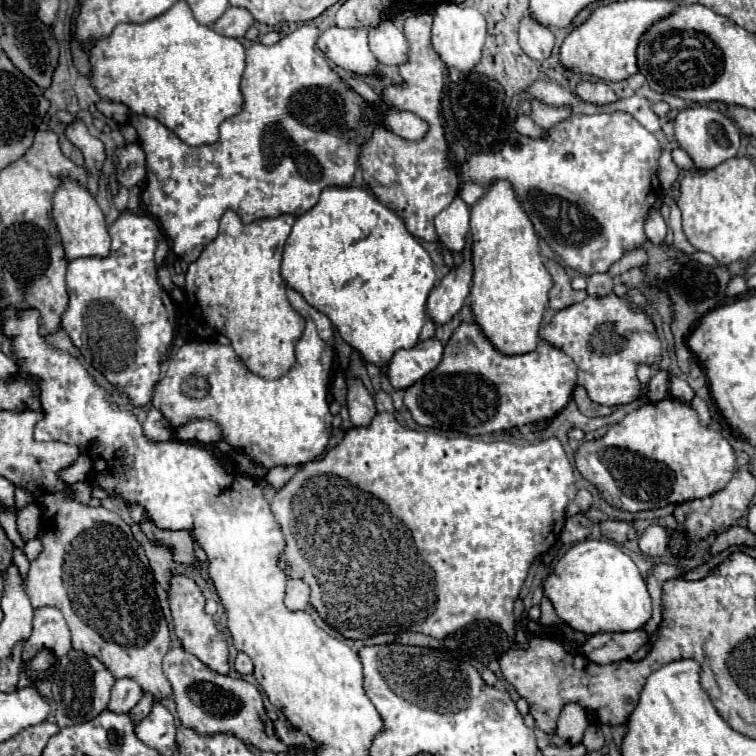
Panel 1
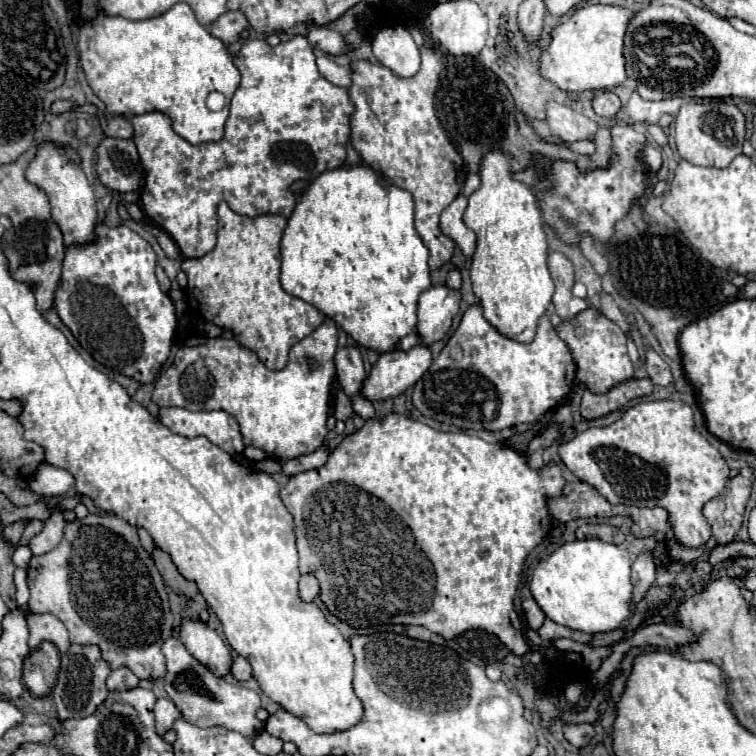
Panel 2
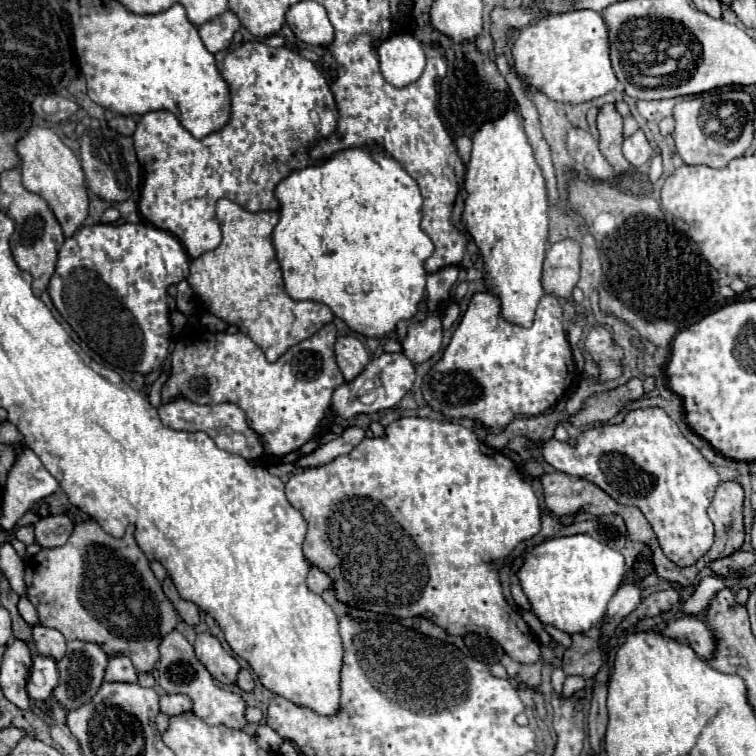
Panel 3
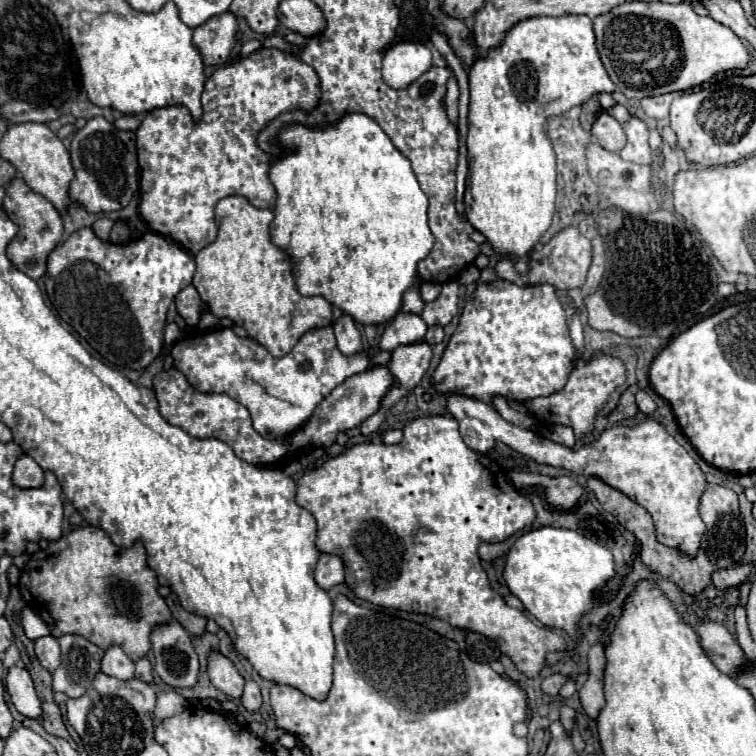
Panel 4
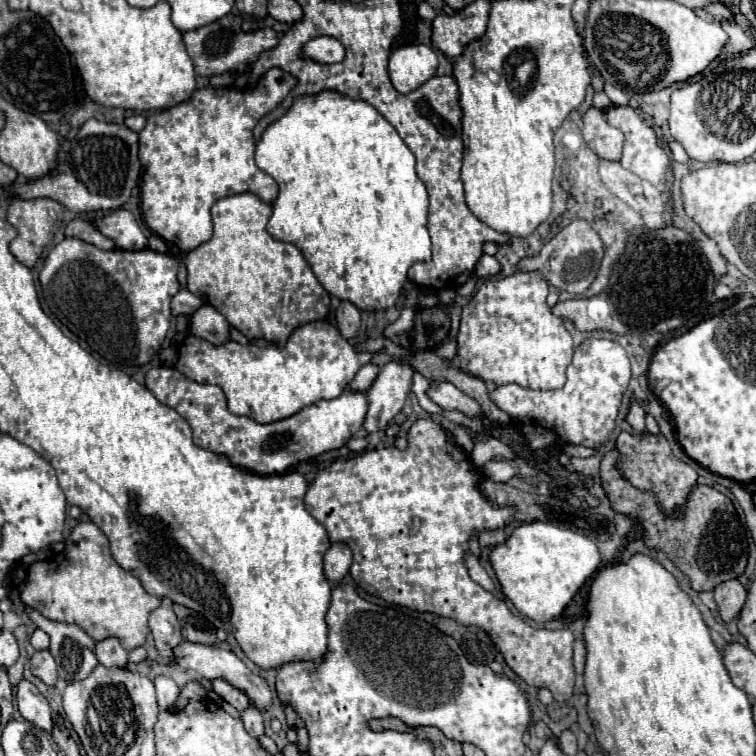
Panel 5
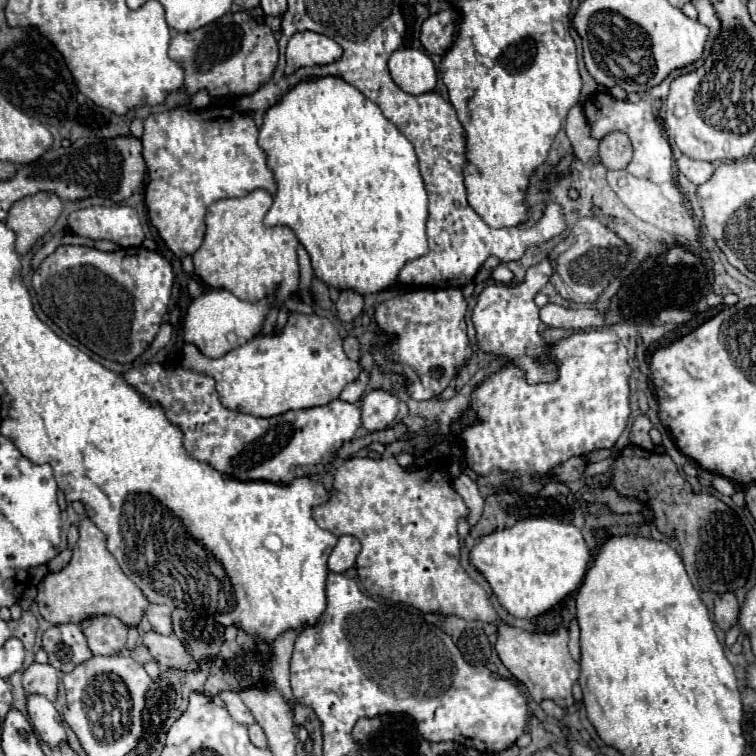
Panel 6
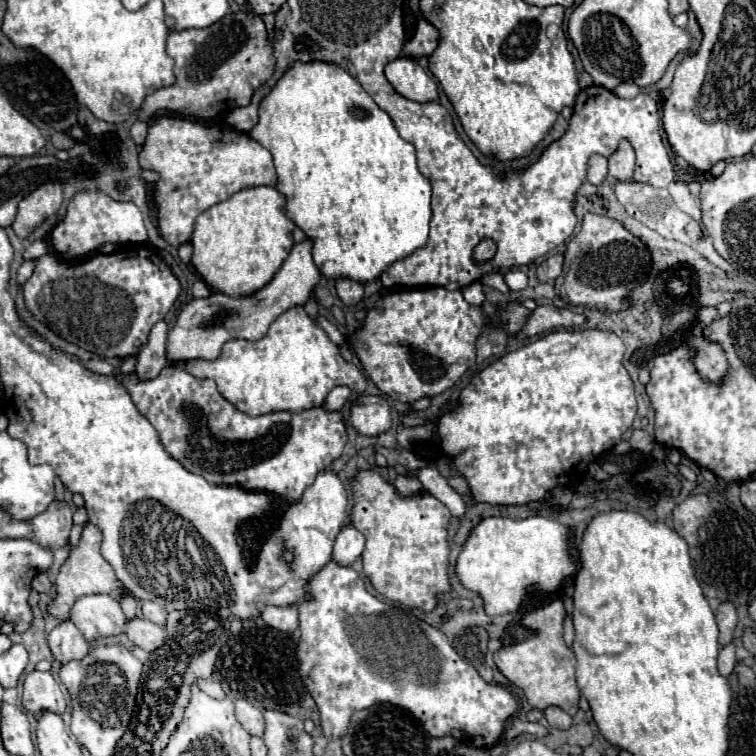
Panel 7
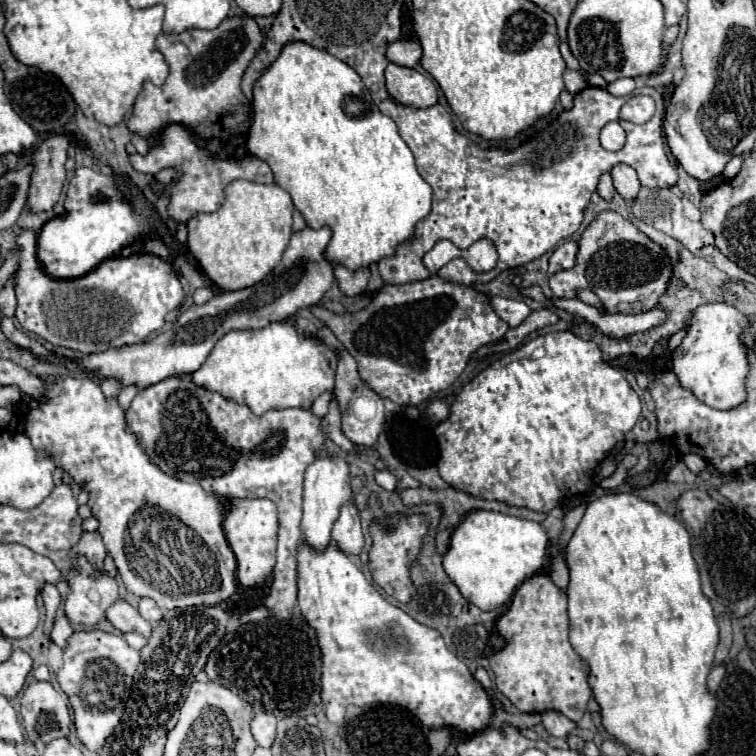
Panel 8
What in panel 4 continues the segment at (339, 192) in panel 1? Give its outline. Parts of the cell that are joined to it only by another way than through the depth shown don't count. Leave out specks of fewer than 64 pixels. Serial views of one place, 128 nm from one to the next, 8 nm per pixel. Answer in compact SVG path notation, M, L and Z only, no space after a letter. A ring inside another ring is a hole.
M346 114L340 122L336 122L332 126L324 126L324 128L304 128L302 124L292 124L292 126L288 126L280 132L278 140L284 148L290 148L292 152L278 158L278 162L274 162L274 166L270 170L270 180L272 180L272 184L276 188L276 194L278 194L278 202L276 202L276 208L274 208L276 216L270 224L270 238L278 248L288 252L288 256L294 264L292 272L294 272L298 292L302 296L324 296L330 304L338 306L344 314L352 316L354 322L360 322L364 326L368 326L368 324L378 326L378 324L390 322L402 308L404 292L412 286L422 284L422 280L418 278L418 262L430 254L432 244L434 244L434 236L428 228L428 218L426 218L428 198L418 186L418 180L416 180L416 176L412 172L412 166L410 166L410 160L404 158L394 148L392 140L382 132L382 128L364 114Z

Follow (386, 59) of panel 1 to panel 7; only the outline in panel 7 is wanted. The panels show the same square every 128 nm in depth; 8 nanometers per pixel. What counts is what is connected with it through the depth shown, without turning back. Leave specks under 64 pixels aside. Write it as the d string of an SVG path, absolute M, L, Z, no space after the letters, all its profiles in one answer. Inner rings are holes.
M400 56L386 66L386 78L402 96L416 102L430 102L438 98L436 82L426 74L426 70L408 56Z

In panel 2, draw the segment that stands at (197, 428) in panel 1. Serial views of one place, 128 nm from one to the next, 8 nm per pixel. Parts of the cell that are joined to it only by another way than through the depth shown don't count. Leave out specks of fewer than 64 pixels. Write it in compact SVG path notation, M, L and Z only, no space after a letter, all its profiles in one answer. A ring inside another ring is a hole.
M160 408L160 422L174 434L204 436L228 454L240 454L244 442L238 422L228 412L190 412L184 408Z

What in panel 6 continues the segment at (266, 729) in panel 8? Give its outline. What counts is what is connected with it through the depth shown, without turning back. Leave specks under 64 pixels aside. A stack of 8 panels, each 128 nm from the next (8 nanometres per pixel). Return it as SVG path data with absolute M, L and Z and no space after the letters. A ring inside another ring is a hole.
M220 692L220 698L224 700L230 716L236 720L236 722L242 722L246 726L254 724L254 716L252 712L244 706L244 702L240 700L240 696L236 692Z

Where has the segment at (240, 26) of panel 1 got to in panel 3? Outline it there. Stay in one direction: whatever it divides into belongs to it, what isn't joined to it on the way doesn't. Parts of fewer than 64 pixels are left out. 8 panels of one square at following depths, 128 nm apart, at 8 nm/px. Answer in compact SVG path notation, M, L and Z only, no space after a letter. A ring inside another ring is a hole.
M224 12L220 14L218 18L202 24L198 28L200 32L200 38L204 42L204 46L216 54L220 50L226 50L230 44L232 44L232 38L234 38L234 32L240 28L240 20L236 18L234 12Z

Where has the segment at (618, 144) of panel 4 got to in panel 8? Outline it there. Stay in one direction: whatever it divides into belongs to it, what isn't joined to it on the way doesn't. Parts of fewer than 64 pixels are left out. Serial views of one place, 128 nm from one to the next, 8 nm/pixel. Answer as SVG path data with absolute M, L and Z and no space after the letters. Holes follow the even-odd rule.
M616 164L616 168L612 168L612 180L614 180L614 188L616 192L624 198L624 200L632 200L636 198L638 190L640 190L640 180L636 176L636 170L628 164Z

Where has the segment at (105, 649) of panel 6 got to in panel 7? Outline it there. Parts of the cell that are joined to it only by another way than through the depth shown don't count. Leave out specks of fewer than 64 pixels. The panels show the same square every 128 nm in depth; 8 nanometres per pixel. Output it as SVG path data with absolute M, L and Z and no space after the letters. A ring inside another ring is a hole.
M106 594L82 596L70 612L70 620L78 626L88 642L118 636L124 632L126 616L120 604Z

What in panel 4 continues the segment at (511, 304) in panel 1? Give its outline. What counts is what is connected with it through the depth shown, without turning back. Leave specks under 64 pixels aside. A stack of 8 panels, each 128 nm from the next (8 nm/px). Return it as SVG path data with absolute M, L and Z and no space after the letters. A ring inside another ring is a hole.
M568 14L568 16L560 16L560 18L528 18L518 22L504 38L502 46L482 54L476 64L470 68L468 72L470 78L470 112L468 112L468 138L466 138L466 146L468 146L468 178L466 178L466 194L464 194L464 206L466 206L466 218L472 224L472 228L476 228L480 234L486 236L488 244L494 248L494 252L498 252L500 256L510 256L514 260L514 268L524 274L528 272L528 260L530 260L530 252L534 250L534 246L538 244L538 240L542 238L542 234L548 230L550 222L552 222L552 214L554 214L554 198L556 198L556 156L550 144L550 138L546 136L546 120L550 116L560 116L564 112L568 112L574 106L584 104L588 98L592 98L594 94L600 92L614 92L615 85L612 84L610 76L604 70L604 64L600 60L600 54L596 50L596 34L594 34L594 26L592 20L588 16L578 16L578 14Z

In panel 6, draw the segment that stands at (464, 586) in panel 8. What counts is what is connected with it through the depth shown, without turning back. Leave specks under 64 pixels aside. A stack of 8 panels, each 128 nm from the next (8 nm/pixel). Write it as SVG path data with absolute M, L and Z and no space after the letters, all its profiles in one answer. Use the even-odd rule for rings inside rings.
M525 518L512 528L492 532L482 536L480 542L472 548L472 564L486 576L500 604L516 618L538 618L558 602L562 602L570 592L574 592L584 574L588 570L588 562L592 558L582 532L571 523L565 523L558 518Z

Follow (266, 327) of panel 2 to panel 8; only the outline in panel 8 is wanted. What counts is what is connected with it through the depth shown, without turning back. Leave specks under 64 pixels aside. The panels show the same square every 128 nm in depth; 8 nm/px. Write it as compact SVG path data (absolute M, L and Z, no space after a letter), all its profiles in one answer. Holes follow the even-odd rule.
M234 180L226 188L224 204L216 212L198 214L187 222L187 249L220 290L254 286L280 262L292 236L292 212L292 198L280 186Z

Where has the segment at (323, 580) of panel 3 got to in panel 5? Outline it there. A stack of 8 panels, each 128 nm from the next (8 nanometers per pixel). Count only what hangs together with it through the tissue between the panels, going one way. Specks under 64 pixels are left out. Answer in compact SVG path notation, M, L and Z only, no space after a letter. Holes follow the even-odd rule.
M332 544L324 554L324 576L328 582L340 582L352 564L352 552L344 544Z

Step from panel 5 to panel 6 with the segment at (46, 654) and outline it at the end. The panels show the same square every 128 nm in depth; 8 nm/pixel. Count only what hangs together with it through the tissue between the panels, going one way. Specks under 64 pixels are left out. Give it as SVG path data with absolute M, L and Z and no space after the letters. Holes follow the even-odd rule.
M34 662L24 670L22 686L24 686L26 694L42 694L48 700L56 700L58 670L52 668L50 664Z

